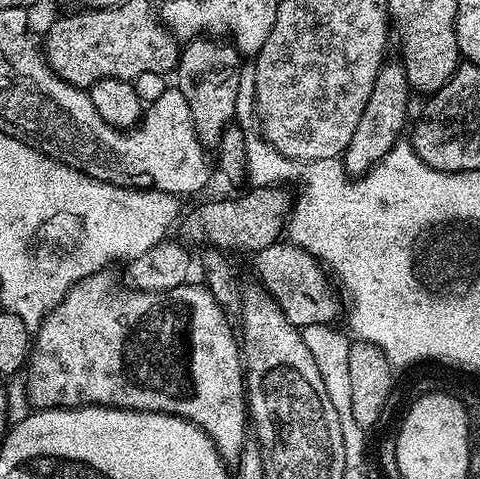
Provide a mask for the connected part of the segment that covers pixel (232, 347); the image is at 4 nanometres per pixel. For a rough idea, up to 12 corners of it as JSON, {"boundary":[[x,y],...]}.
{"boundary":[[78,282],[35,329],[33,409],[197,424],[226,462],[244,368],[203,283]]}

